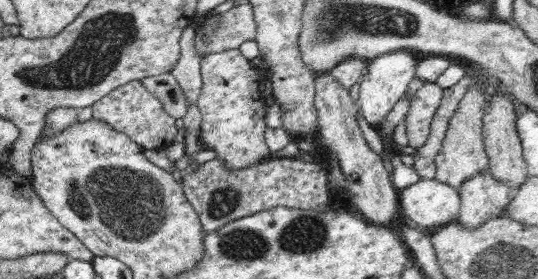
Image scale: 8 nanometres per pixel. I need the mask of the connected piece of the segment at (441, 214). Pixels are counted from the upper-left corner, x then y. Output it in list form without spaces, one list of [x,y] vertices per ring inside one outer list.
[[[420,179],[417,184],[411,185],[399,193],[401,219],[412,222],[412,224],[418,225],[418,227],[426,228],[429,232],[450,222],[455,222],[460,207],[461,198],[459,197],[458,190],[454,190],[446,184],[440,184],[436,179]]]

